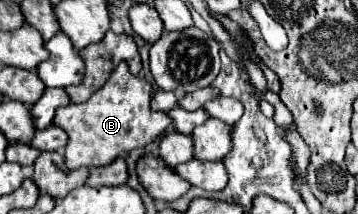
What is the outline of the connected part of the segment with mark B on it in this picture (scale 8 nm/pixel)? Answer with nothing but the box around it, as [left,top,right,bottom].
[54,63,172,169]

